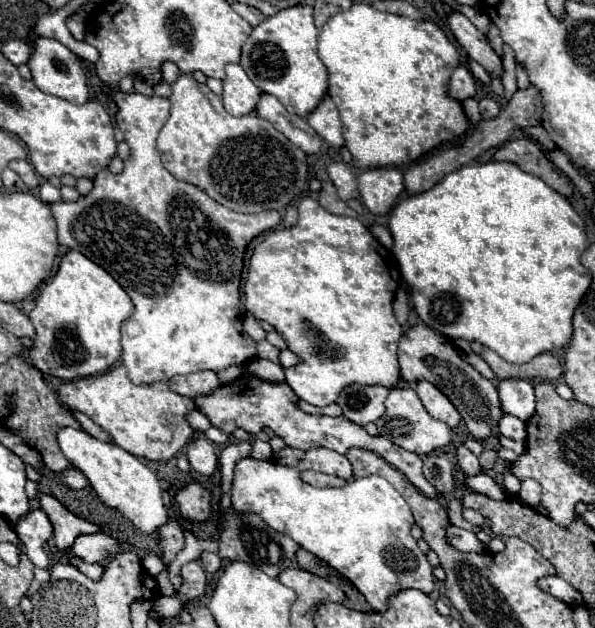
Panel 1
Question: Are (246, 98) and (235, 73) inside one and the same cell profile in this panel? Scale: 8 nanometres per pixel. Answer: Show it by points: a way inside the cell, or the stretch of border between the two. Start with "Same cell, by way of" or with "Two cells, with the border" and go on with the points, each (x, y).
Same cell, by way of (237, 85)

